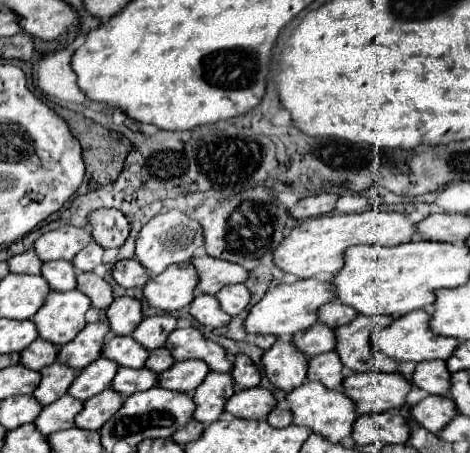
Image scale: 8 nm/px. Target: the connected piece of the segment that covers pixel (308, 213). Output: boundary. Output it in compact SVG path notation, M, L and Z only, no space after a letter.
M319 193L319 195L305 197L291 209L291 215L295 219L311 219L311 217L321 217L321 215L333 213L337 199L339 197L335 193Z

